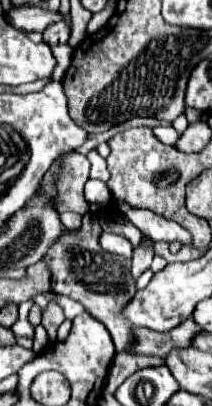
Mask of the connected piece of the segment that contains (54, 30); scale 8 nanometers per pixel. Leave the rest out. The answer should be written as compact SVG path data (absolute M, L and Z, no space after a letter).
M54 22L50 24L46 30L44 30L44 42L50 44L50 46L56 46L56 44L66 44L68 38L70 38L70 30L64 22Z

